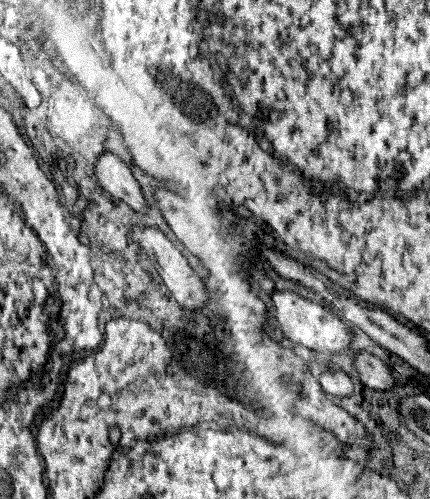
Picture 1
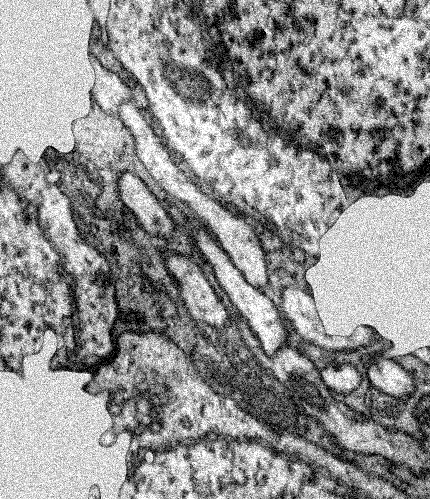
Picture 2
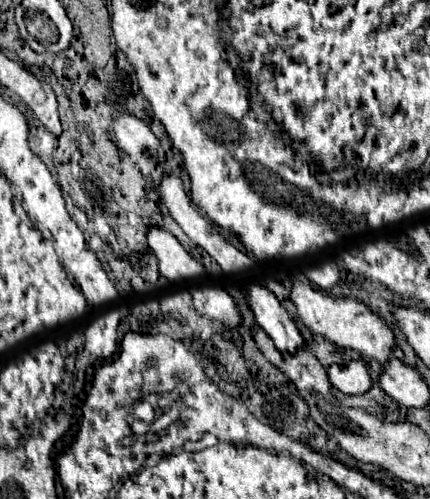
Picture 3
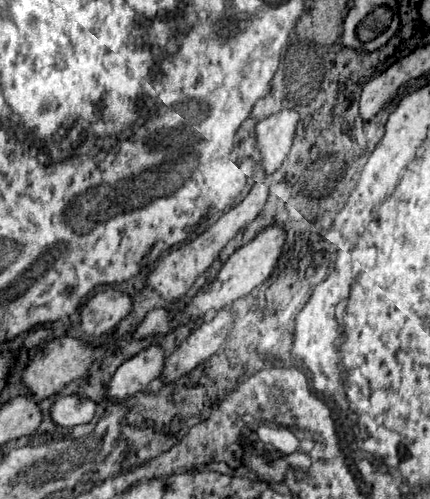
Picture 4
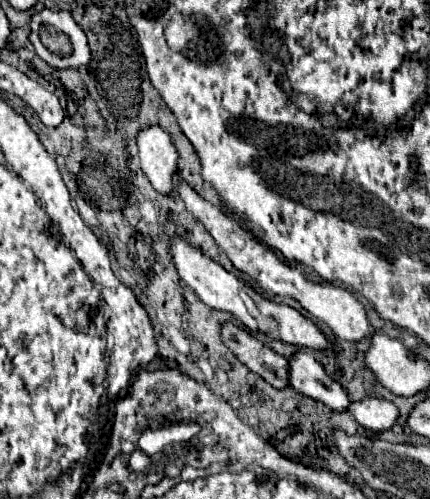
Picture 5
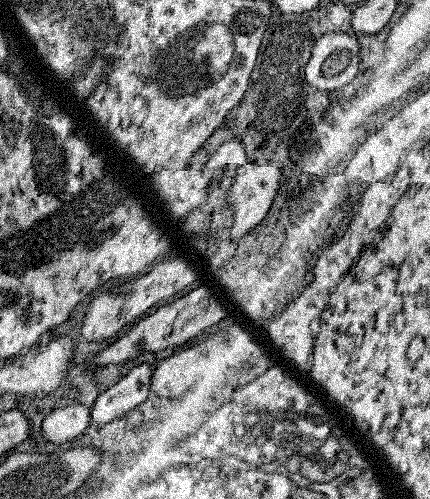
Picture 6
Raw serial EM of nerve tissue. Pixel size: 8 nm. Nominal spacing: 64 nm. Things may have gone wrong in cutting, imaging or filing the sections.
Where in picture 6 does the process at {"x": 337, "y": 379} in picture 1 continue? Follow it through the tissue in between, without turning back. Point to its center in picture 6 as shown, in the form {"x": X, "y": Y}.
{"x": 60, "y": 427}

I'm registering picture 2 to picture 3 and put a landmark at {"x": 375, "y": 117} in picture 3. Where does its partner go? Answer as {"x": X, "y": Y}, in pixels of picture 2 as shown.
{"x": 375, "y": 112}

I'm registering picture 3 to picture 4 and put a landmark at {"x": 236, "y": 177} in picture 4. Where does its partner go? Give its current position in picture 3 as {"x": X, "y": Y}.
{"x": 210, "y": 195}

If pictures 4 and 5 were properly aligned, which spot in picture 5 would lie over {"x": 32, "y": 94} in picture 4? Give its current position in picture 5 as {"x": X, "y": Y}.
{"x": 406, "y": 87}

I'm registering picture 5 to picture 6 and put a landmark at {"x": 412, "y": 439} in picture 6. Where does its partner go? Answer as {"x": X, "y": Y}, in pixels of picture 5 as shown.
{"x": 12, "y": 426}

